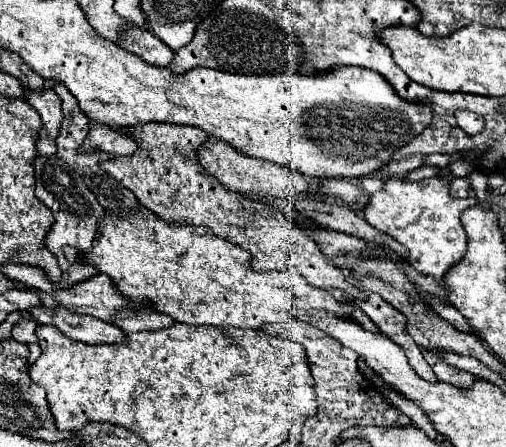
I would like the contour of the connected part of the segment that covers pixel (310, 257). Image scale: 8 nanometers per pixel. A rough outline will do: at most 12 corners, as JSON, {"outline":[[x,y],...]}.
{"outline":[[146,123],[102,169],[156,217],[208,227],[254,271],[294,267],[348,291],[340,267],[266,203],[198,163],[206,131]]}

